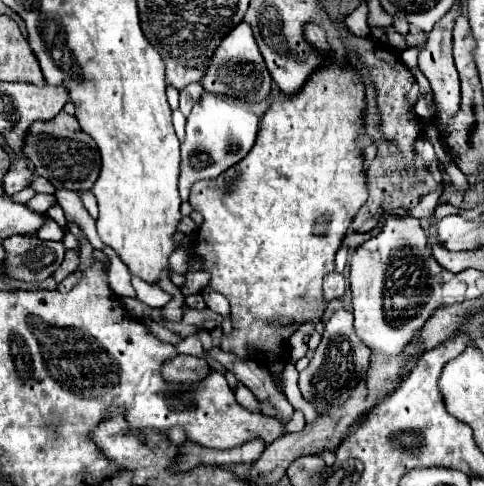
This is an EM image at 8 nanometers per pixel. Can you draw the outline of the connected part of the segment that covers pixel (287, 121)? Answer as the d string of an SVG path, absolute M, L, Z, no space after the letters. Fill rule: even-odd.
M306 24L304 28L304 38L310 46L314 46L318 52L322 52L326 56L326 66L320 66L316 68L310 76L308 76L308 82L304 82L302 90L298 90L294 96L280 96L276 98L270 108L266 110L266 114L262 116L260 120L260 130L258 130L258 138L256 138L256 144L252 148L252 152L242 160L238 162L236 166L232 166L230 170L226 170L222 174L222 178L216 178L216 180L210 180L210 182L196 182L192 186L192 192L190 192L190 204L196 212L200 212L204 216L204 224L200 226L198 234L196 234L196 242L194 242L194 252L204 260L204 270L210 272L210 288L214 288L216 292L224 294L230 302L230 308L232 308L232 334L228 336L222 336L222 350L230 350L234 352L236 356L242 356L242 358L248 358L246 354L246 346L252 344L258 354L262 354L262 358L266 362L276 362L276 360L282 360L284 354L286 354L286 342L290 338L290 334L302 324L302 322L308 322L316 312L318 308L324 304L324 294L322 294L322 280L326 274L334 272L334 256L340 248L340 242L342 238L346 236L348 232L348 226L350 222L354 220L354 216L358 214L358 210L364 206L366 198L368 198L368 188L366 188L366 168L364 168L364 156L362 156L362 150L356 146L356 140L358 136L362 134L362 128L364 128L364 112L366 112L366 92L364 92L364 80L360 78L360 74L348 64L348 66L340 66L334 56L332 56L332 50L326 42L326 32L322 26L316 26L316 24ZM282 316L290 316L294 318L294 324L288 326L288 328L280 328L280 326L274 326L270 324L270 318L282 318Z

